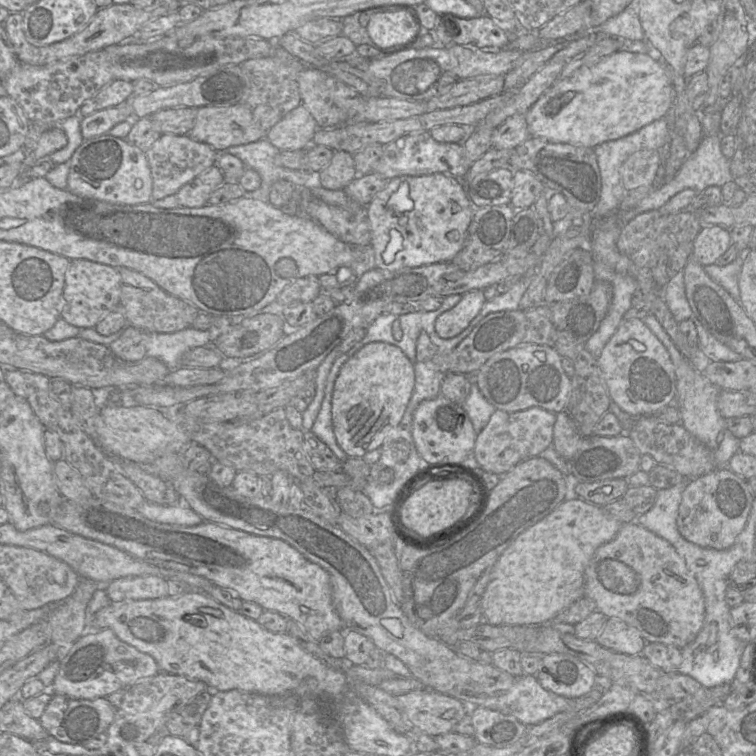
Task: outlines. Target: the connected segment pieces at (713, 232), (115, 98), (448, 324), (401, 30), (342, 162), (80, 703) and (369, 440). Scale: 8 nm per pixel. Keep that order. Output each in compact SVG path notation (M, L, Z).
M722 226L703 227L694 240L691 258L702 266L712 265L731 245L729 229Z
M116 80L102 87L91 99L79 109L82 117L108 107L118 106L133 97L133 82Z
M472 290L461 295L461 300L453 308L437 317L436 333L443 339L457 336L480 312L485 301L482 290Z
M389 10L374 13L366 29L381 54L391 54L415 35L417 25L408 11Z
M334 151L330 163L317 174L316 183L328 190L343 190L357 176L353 155Z
M54 694L39 721L48 734L58 741L81 745L84 741L107 732L114 720L115 712L116 708L106 697L82 700Z
M371 342L344 363L332 394L332 425L337 444L348 457L362 458L366 453L381 447L389 432L402 420L414 384L415 372L412 362L399 347L386 342Z

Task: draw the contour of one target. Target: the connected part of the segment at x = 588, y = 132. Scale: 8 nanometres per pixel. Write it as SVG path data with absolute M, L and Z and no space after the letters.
M617 51L591 66L582 66L570 77L559 79L546 90L525 113L531 137L554 143L595 148L596 146L630 135L644 126L665 118L675 102L671 83L671 67L659 63L647 53Z

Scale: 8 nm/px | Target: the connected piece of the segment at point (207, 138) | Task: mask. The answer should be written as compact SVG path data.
M246 104L200 107L189 136L210 145L218 153L229 147L249 144L265 138Z

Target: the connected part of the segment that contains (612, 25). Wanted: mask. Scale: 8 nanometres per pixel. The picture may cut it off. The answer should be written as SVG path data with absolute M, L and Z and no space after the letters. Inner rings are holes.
M628 6L616 16L609 18L597 29L589 32L602 33L604 36L615 38L646 41L634 6Z

